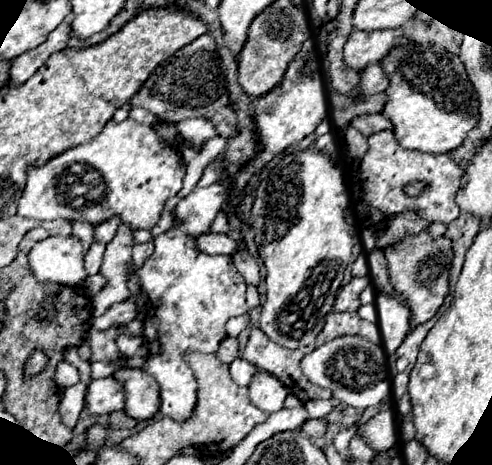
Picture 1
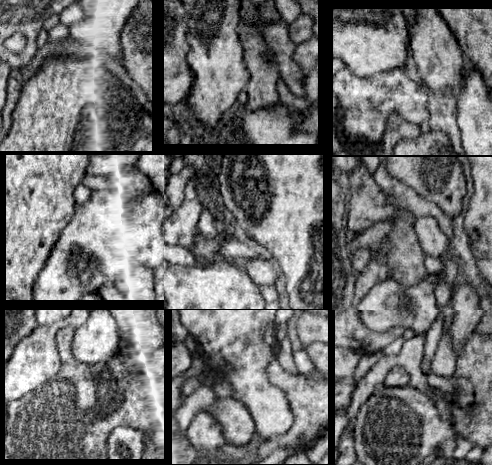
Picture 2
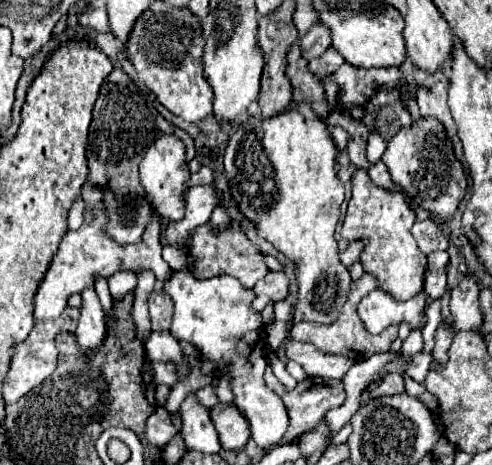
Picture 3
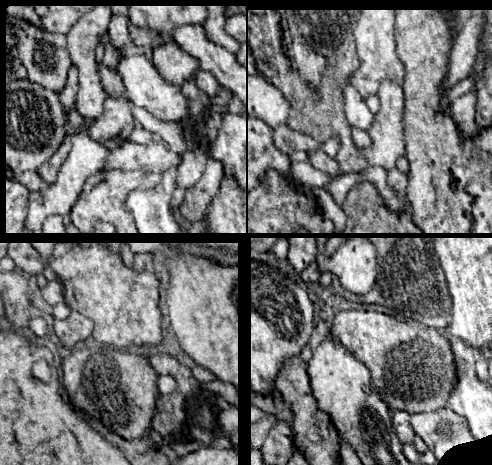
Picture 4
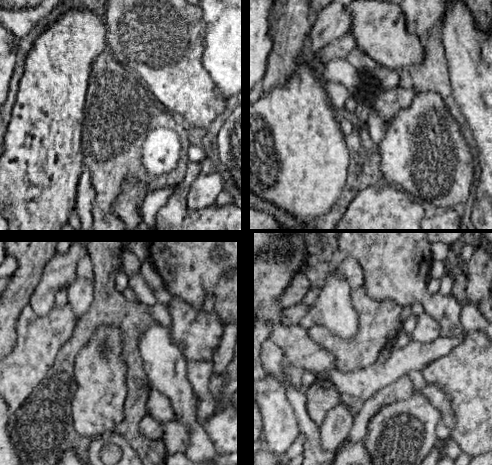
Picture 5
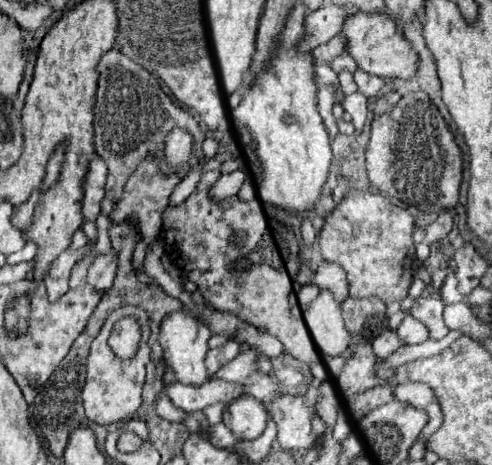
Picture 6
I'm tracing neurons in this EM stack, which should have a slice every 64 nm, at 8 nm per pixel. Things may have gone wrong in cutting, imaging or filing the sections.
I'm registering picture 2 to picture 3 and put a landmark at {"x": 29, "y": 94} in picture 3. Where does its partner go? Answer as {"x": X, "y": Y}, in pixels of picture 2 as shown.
{"x": 17, "y": 94}

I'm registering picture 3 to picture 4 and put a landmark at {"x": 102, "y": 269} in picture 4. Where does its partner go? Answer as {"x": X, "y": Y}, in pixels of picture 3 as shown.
{"x": 379, "y": 272}

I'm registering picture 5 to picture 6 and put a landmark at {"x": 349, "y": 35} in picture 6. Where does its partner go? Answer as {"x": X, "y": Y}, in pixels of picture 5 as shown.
{"x": 365, "y": 27}

